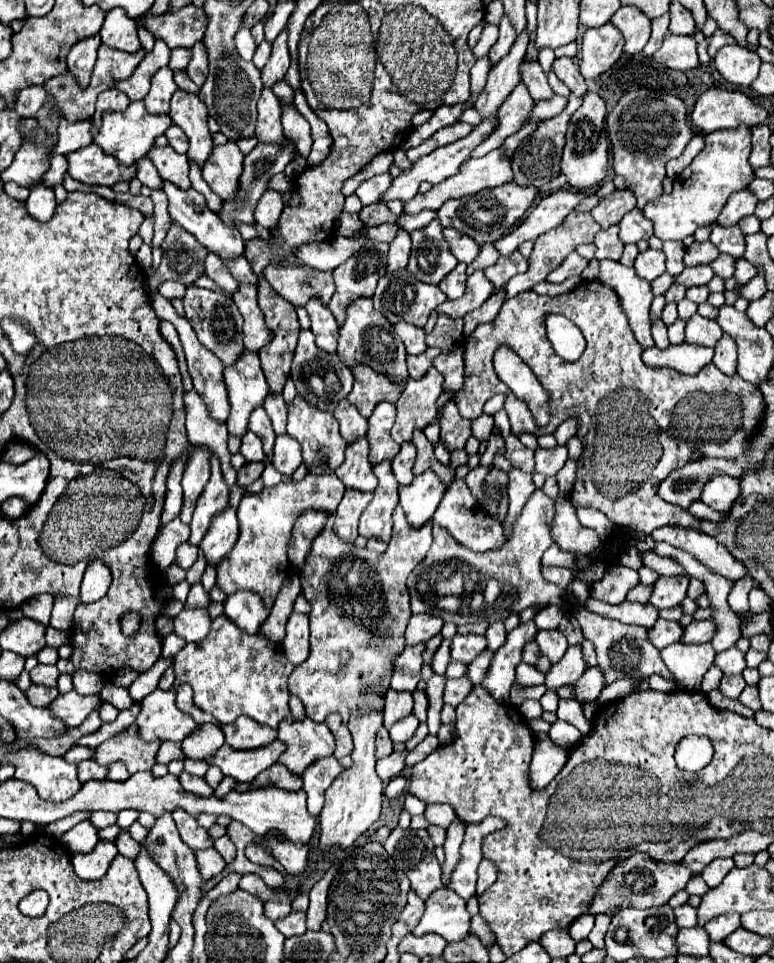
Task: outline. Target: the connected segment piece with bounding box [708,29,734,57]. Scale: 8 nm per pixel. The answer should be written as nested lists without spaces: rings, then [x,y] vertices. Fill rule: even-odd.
[[[716,29],[716,33],[708,39],[708,53],[710,53],[710,57],[714,57],[720,47],[732,45],[732,43],[734,43],[734,39],[732,39],[730,33],[726,33],[726,31],[722,31],[722,29]]]

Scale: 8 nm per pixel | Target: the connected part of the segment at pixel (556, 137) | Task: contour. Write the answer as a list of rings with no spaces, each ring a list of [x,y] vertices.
[[[571,93],[564,111],[558,117],[552,117],[552,119],[544,121],[528,137],[528,141],[522,141],[522,145],[514,151],[514,155],[512,155],[512,171],[514,171],[514,183],[516,185],[520,185],[520,187],[532,185],[536,189],[542,189],[542,185],[546,185],[548,181],[552,181],[554,177],[560,175],[560,157],[562,157],[562,149],[564,149],[564,133],[566,133],[566,127],[570,123],[572,114],[582,105],[582,102],[582,98]]]

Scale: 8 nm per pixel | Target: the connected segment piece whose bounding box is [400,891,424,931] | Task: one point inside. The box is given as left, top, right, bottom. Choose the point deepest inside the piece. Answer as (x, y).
(412, 912)

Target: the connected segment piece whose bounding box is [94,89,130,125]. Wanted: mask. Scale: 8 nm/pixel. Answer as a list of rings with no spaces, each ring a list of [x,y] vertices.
[[[106,89],[98,95],[96,101],[96,113],[94,113],[94,125],[100,125],[100,115],[104,111],[124,111],[130,105],[130,99],[118,91],[118,89]]]

